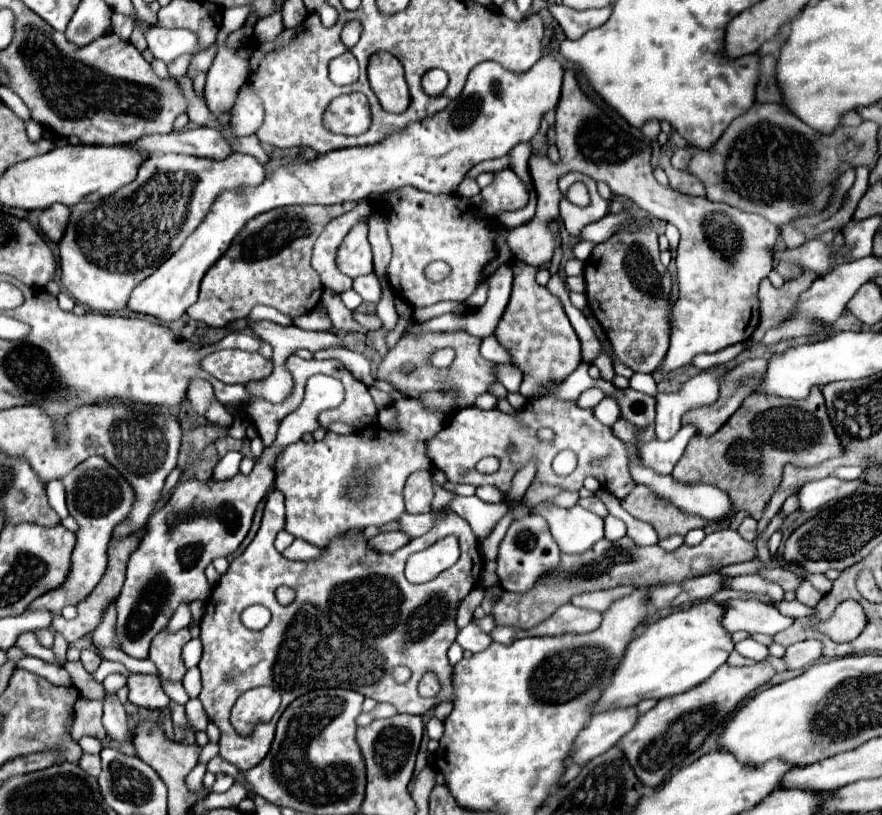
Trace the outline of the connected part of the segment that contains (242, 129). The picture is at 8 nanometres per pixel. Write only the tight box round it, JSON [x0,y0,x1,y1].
[231,87,263,137]

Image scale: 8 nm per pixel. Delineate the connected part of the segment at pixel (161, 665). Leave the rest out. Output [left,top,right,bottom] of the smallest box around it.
[148,628,189,679]

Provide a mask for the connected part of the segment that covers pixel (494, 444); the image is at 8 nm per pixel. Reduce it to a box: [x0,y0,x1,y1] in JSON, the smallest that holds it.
[427,383,635,499]

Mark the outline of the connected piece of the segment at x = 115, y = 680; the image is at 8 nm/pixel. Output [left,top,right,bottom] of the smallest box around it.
[103,675,127,693]

